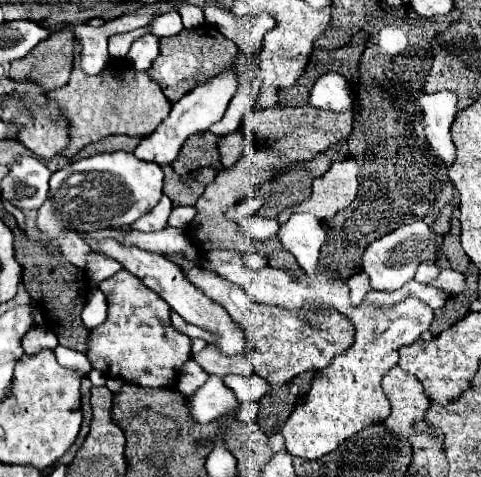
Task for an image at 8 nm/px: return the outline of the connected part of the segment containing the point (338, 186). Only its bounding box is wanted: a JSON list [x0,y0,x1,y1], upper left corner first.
[277,160,359,224]

